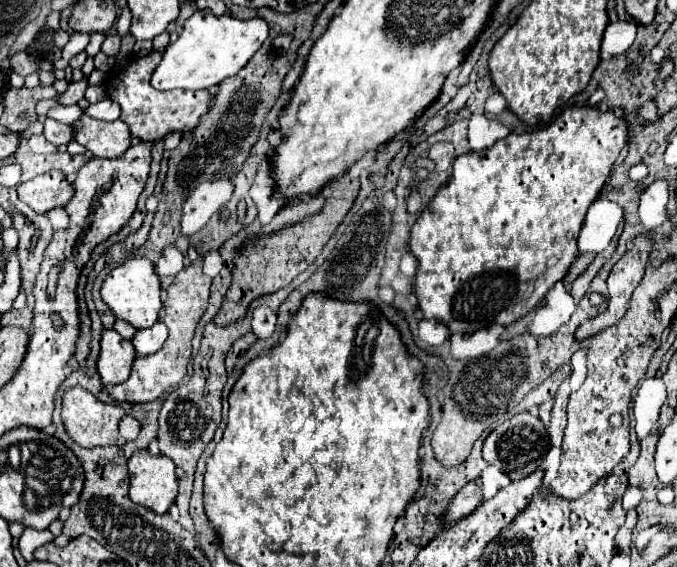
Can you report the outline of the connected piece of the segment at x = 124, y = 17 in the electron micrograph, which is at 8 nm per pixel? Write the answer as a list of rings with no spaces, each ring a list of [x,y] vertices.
[[[126,7],[126,9],[122,9],[122,13],[120,13],[118,21],[116,21],[116,35],[120,35],[120,37],[128,35],[128,29],[130,29],[130,19],[132,19],[130,9],[128,9],[128,7]]]

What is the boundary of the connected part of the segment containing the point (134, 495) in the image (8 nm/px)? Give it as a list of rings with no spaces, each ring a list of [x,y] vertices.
[[[146,449],[136,451],[128,465],[130,499],[158,515],[166,513],[178,493],[176,465],[164,455],[150,455]]]

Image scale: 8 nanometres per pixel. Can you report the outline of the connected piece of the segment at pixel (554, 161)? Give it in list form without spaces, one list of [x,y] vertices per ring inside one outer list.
[[[566,107],[544,129],[530,131],[530,133],[510,133],[508,137],[496,141],[490,149],[484,149],[484,151],[478,151],[478,153],[466,153],[466,155],[456,157],[456,161],[452,165],[450,181],[446,185],[442,185],[438,189],[438,193],[434,195],[434,199],[424,207],[424,211],[420,213],[416,223],[412,225],[410,239],[408,239],[408,249],[418,261],[416,279],[414,279],[414,293],[416,293],[416,299],[418,299],[418,309],[422,311],[422,319],[436,319],[436,321],[444,323],[450,329],[452,335],[456,335],[456,333],[470,335],[470,333],[474,333],[474,331],[478,331],[482,327],[492,327],[492,325],[480,325],[480,323],[494,323],[494,325],[508,327],[516,319],[528,315],[544,299],[546,291],[556,281],[564,279],[564,275],[568,273],[568,269],[570,269],[570,265],[574,261],[574,255],[578,253],[576,239],[578,239],[578,233],[582,229],[586,211],[594,203],[598,193],[602,191],[604,181],[610,175],[616,157],[620,155],[622,147],[626,145],[626,131],[628,131],[626,121],[616,117],[612,111],[600,111],[596,107]]]

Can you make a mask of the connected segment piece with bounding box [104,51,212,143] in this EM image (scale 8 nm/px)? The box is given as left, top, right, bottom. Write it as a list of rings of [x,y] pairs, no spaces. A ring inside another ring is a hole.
[[[150,51],[144,57],[132,57],[120,75],[110,73],[108,81],[104,83],[106,95],[112,101],[116,101],[122,109],[120,121],[124,121],[130,127],[130,133],[134,137],[138,137],[140,141],[150,141],[150,143],[164,139],[164,135],[170,131],[180,131],[180,133],[192,131],[198,125],[200,117],[210,109],[210,101],[212,101],[206,89],[202,91],[182,91],[182,89],[156,91],[150,85],[150,77],[156,65],[160,63],[160,59],[162,55],[156,51]]]

